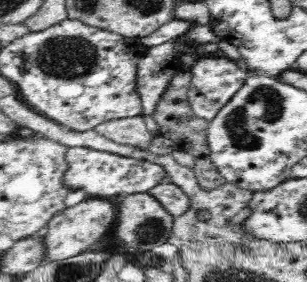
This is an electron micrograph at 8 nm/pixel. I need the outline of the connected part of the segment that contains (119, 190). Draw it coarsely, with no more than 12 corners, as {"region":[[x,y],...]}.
{"region":[[69,147],[64,187],[87,198],[149,192],[158,163]]}

